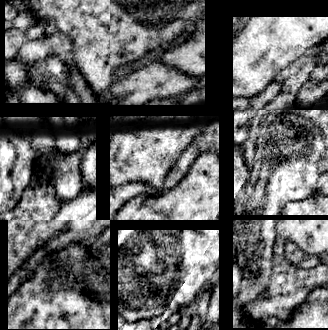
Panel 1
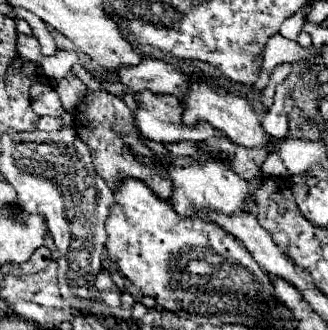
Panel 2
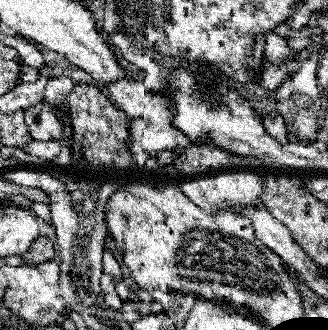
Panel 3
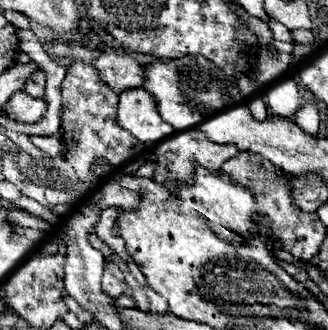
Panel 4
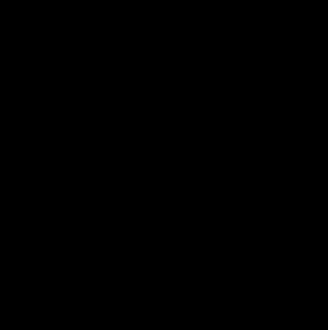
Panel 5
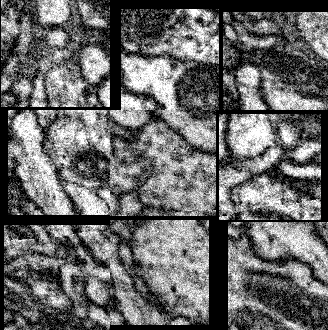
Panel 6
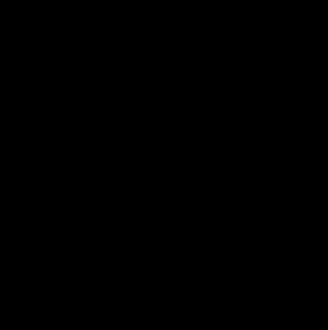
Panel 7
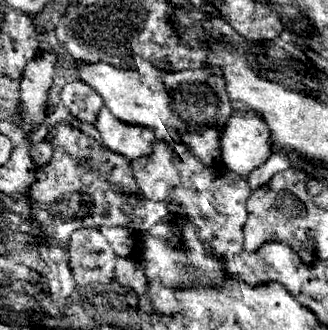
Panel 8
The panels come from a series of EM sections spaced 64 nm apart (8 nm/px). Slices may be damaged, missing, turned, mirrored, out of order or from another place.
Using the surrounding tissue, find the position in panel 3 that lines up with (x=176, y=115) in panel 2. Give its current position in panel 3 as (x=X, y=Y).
(x=175, y=123)

